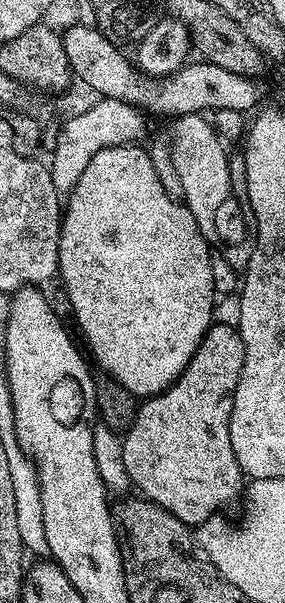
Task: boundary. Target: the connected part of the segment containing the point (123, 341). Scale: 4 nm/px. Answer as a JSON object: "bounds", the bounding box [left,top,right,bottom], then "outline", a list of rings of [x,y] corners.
{"bounds":[58,145,218,397],"outline":[[[125,145],[102,149],[90,157],[90,165],[82,169],[78,181],[67,192],[66,202],[62,207],[63,219],[60,223],[60,240],[58,241],[58,279],[64,292],[70,297],[70,305],[74,309],[76,327],[84,334],[88,347],[92,350],[91,358],[96,358],[95,366],[104,371],[118,385],[125,387],[133,397],[151,397],[161,395],[186,369],[186,365],[194,357],[202,337],[214,322],[212,310],[216,307],[218,296],[214,289],[214,273],[212,272],[213,252],[208,252],[210,240],[198,229],[198,221],[190,213],[190,209],[183,202],[176,202],[166,197],[158,176],[154,173],[153,162],[149,152],[140,145]]]}

